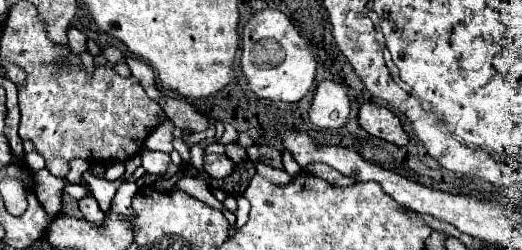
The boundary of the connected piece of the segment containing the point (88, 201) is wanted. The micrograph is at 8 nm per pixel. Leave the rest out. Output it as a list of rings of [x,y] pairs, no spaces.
[[[83,197],[79,201],[79,209],[81,209],[81,213],[87,221],[93,221],[93,223],[103,223],[105,221],[105,213],[99,209],[95,197]]]

